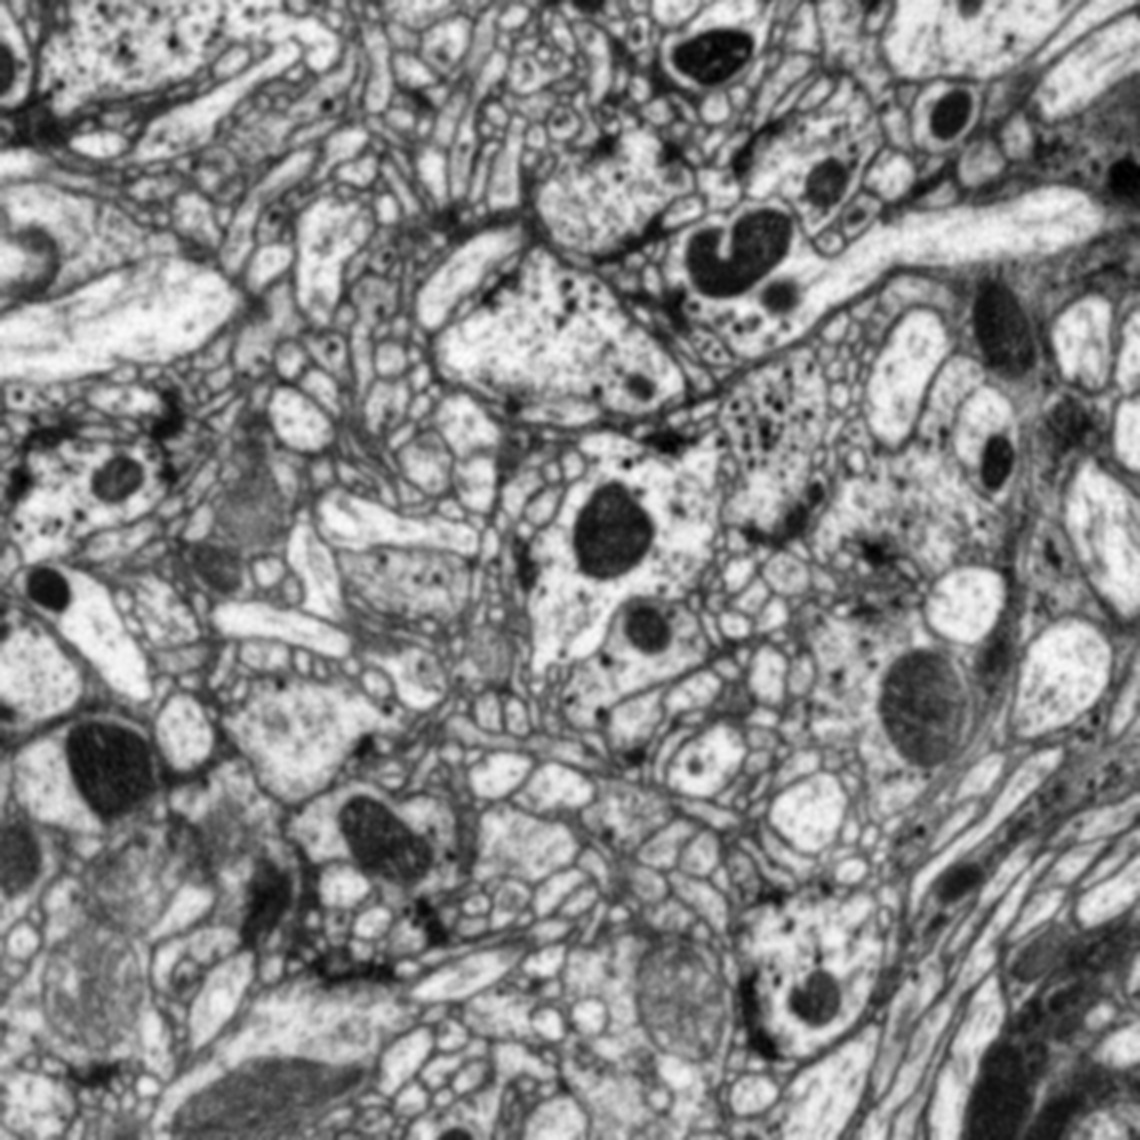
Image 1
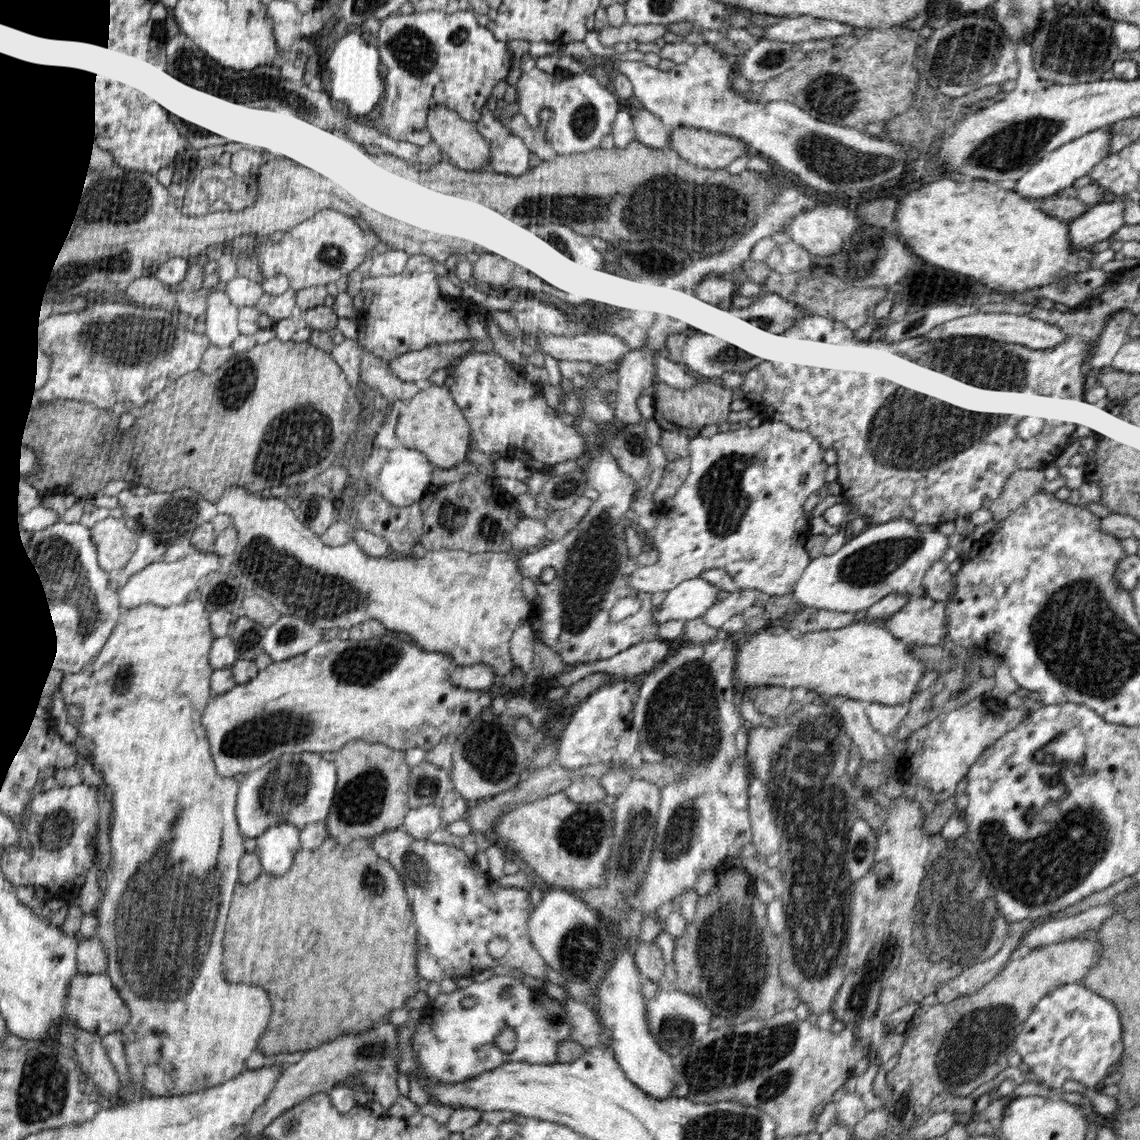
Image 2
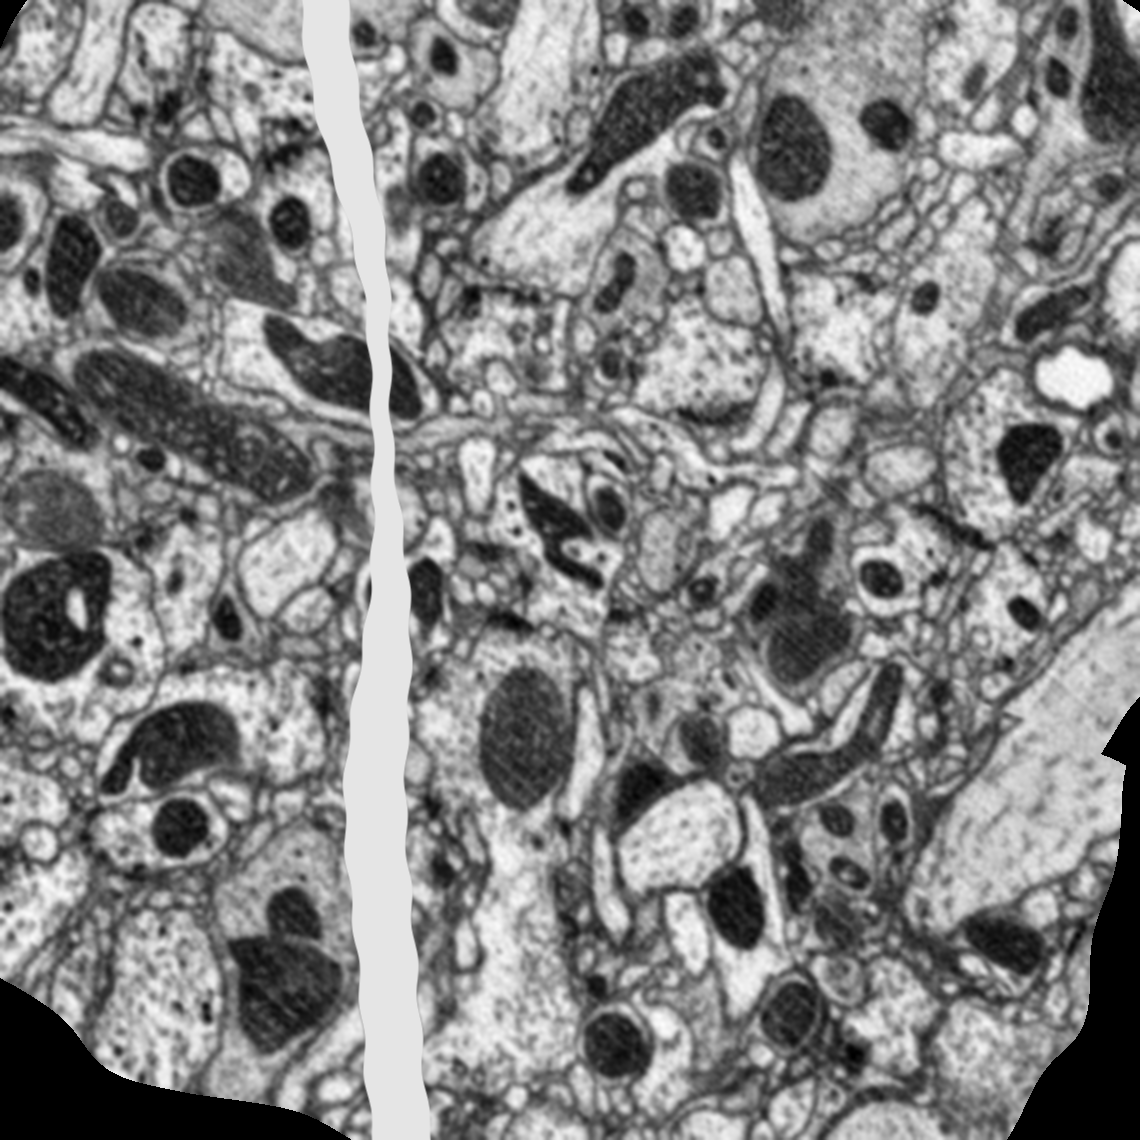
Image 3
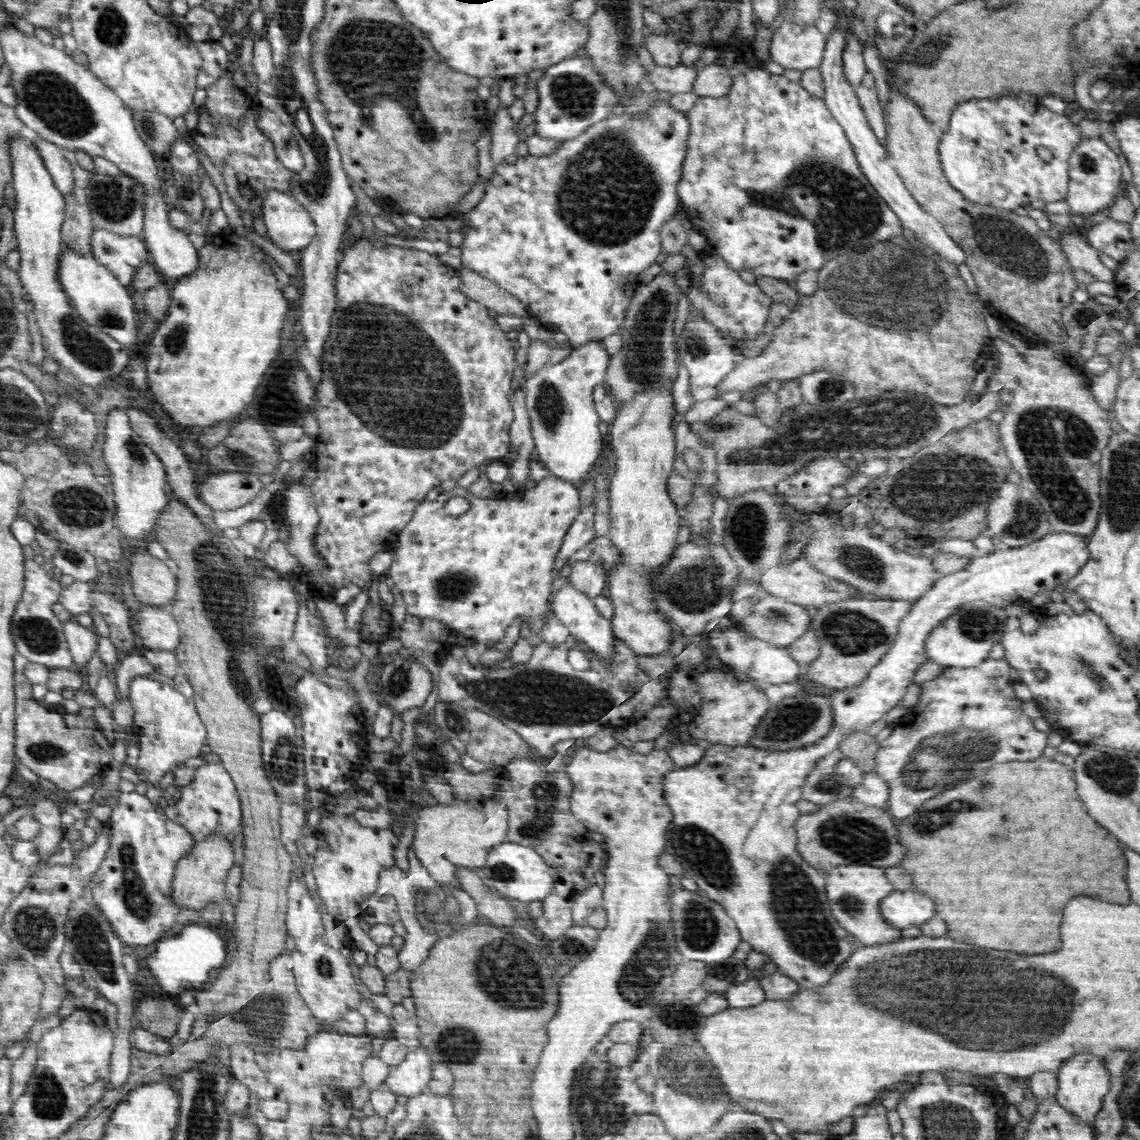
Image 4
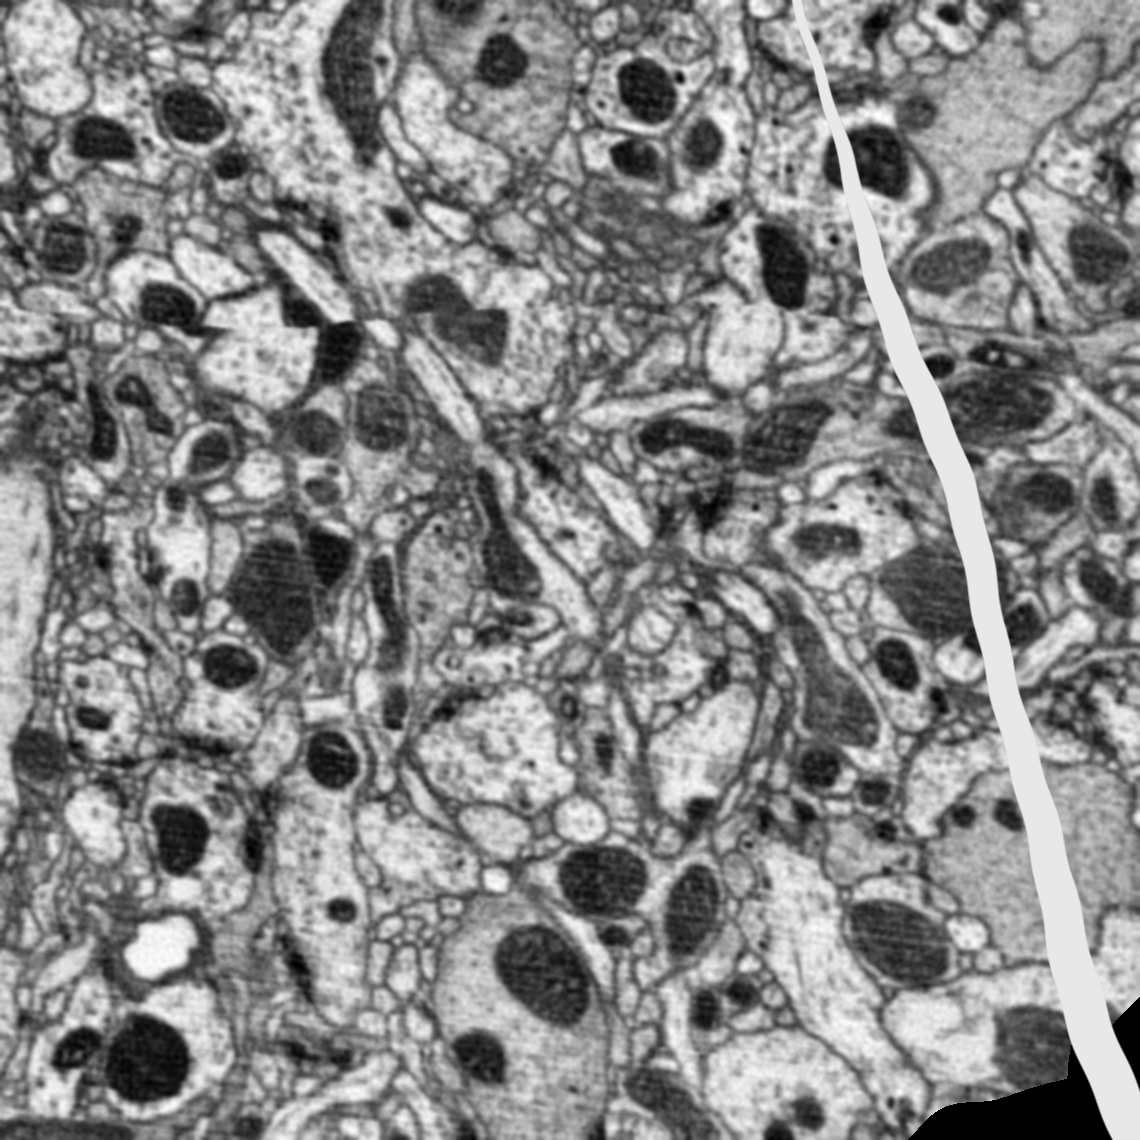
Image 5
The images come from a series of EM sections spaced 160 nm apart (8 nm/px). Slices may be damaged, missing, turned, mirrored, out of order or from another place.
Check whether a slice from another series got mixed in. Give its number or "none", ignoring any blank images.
1

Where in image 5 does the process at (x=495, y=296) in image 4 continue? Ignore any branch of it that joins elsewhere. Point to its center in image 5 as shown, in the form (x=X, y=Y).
(x=511, y=231)

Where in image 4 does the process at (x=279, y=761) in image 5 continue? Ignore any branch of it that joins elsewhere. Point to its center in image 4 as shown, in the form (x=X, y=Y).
(x=203, y=877)

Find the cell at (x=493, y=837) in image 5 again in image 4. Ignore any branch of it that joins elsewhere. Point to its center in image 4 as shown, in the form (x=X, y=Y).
(x=448, y=838)

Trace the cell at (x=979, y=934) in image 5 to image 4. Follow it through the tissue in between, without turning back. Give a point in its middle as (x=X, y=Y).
(x=908, y=909)

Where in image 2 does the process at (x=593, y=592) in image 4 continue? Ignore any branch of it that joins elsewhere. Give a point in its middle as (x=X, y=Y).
(x=731, y=605)

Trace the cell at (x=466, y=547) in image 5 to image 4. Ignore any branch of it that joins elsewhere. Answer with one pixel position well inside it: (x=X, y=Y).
(x=376, y=626)

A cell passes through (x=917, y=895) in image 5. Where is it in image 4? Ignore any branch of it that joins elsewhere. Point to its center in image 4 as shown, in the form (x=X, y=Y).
(x=856, y=890)

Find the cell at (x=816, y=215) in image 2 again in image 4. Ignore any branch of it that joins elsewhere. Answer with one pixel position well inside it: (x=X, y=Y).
(x=226, y=490)

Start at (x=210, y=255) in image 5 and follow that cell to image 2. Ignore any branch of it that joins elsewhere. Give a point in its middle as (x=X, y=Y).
(x=1052, y=174)

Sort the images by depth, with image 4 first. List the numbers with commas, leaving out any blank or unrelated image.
4, 2, 3, 5

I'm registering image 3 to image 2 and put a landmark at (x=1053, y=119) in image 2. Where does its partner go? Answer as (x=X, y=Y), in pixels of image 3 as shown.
(x=743, y=962)

